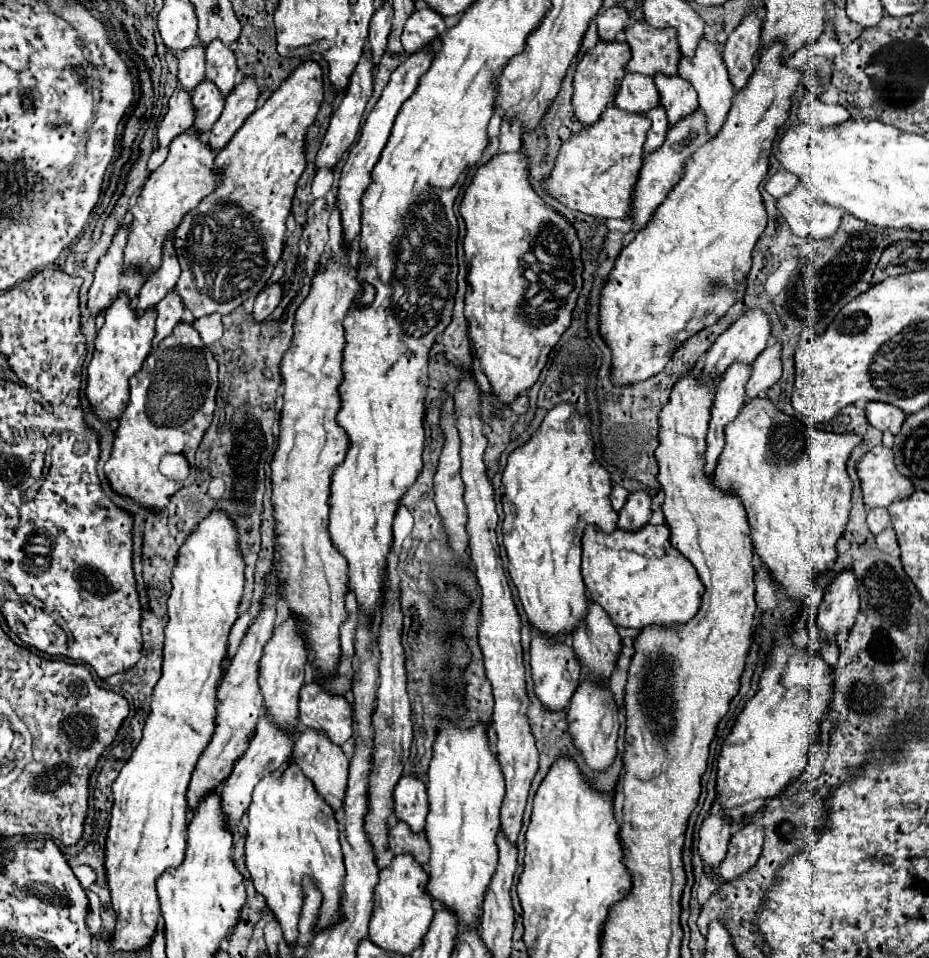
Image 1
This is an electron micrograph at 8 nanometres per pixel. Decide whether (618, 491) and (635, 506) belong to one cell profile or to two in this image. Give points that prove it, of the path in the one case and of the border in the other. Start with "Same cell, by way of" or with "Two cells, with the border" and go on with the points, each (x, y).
Two cells, with the border (618, 513), (625, 507), (625, 502), (627, 502), (630, 493)

